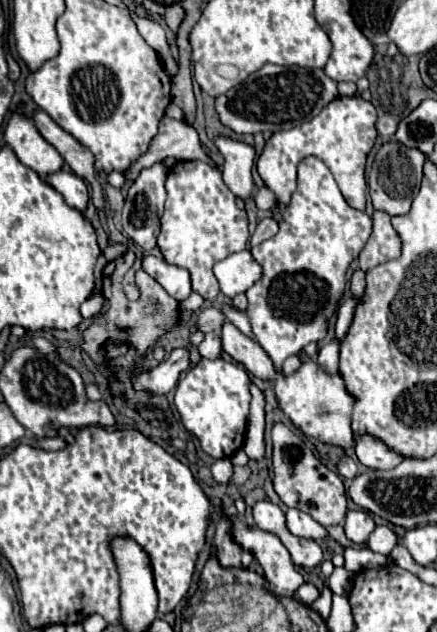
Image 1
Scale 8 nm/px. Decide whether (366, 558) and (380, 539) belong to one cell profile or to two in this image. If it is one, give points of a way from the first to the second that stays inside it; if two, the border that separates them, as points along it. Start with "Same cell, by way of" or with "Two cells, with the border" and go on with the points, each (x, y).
Two cells, with the border (366, 545), (367, 547), (369, 547), (371, 551), (374, 551), (375, 553), (381, 555), (388, 556)

